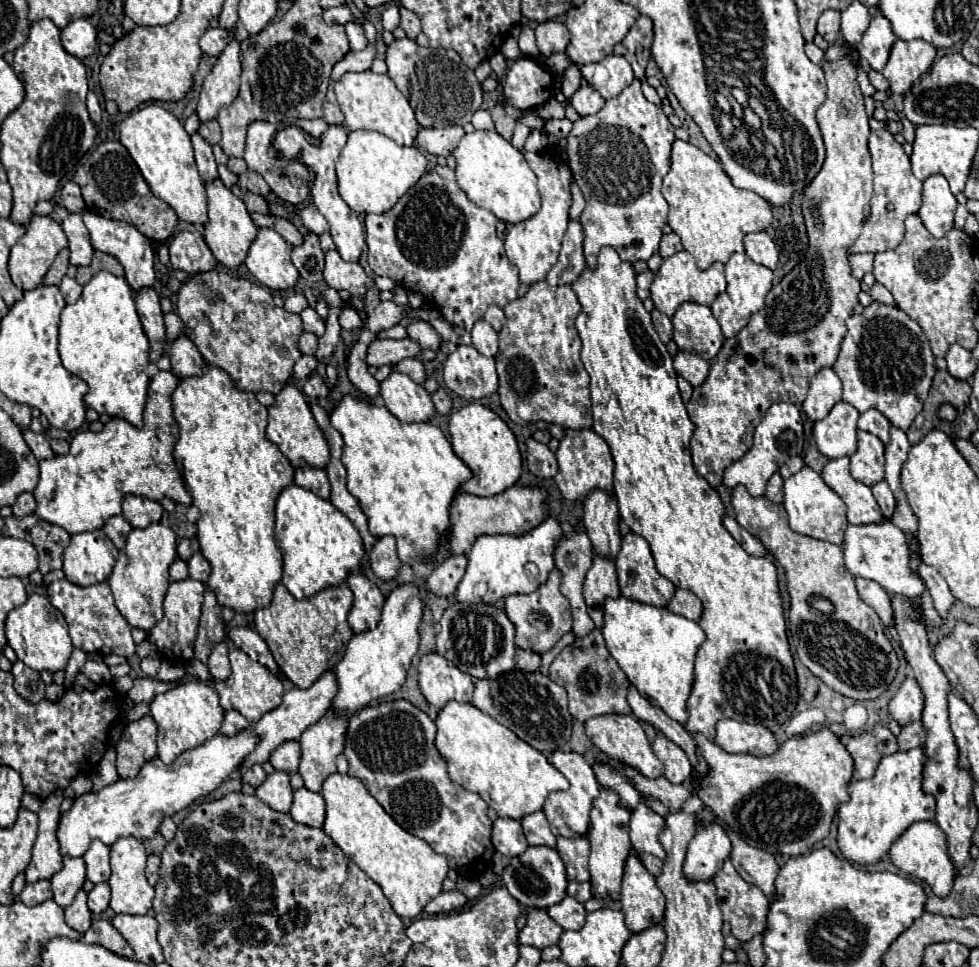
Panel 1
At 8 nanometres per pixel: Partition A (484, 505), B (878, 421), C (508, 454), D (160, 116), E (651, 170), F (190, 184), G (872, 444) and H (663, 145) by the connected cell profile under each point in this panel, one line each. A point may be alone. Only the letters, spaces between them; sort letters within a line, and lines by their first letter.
A
B
C
D F
E H
G

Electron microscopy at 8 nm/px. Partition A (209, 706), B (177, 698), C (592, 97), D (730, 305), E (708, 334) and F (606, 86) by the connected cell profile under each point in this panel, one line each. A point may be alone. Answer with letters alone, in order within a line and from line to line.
A B
C
D
E
F

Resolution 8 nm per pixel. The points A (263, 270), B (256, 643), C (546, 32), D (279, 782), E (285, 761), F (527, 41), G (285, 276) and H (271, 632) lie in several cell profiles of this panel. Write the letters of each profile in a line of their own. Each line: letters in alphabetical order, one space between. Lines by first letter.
A G
B
C
D
E
F
H

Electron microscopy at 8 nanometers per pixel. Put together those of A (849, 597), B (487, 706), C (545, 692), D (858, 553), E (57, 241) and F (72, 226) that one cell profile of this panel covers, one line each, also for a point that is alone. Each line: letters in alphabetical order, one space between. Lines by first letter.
A
B C
D
E
F

